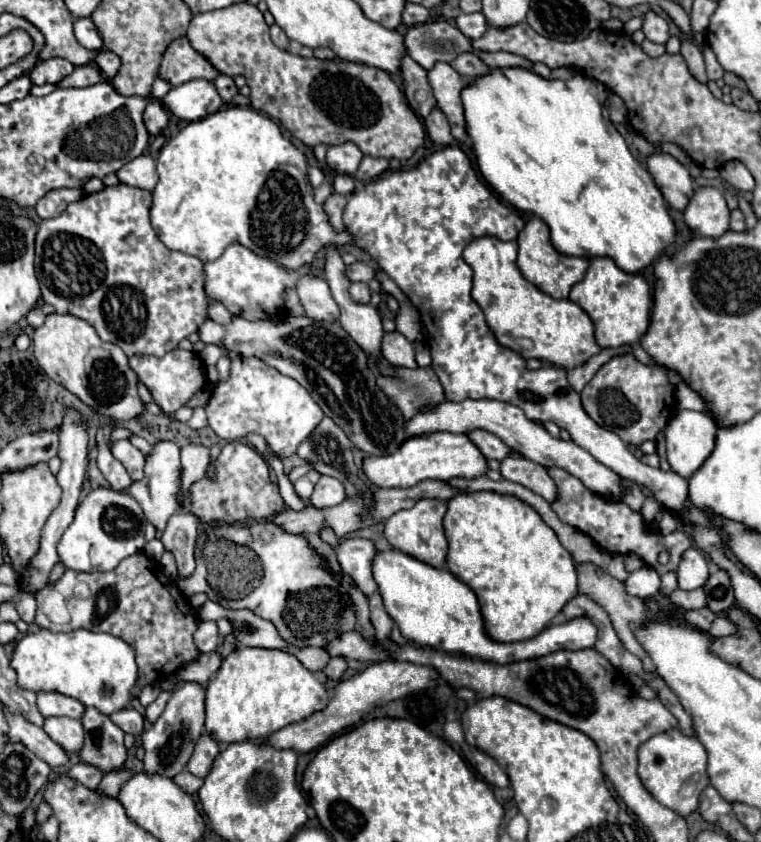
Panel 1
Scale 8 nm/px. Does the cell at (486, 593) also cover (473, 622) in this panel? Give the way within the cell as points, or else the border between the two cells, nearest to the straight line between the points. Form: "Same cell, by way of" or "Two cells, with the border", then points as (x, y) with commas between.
Two cells, with the border (445, 568), (449, 569), (451, 574), (454, 574), (461, 582), (467, 584), (475, 592), (483, 617), (485, 632), (491, 640), (502, 643), (525, 640)

